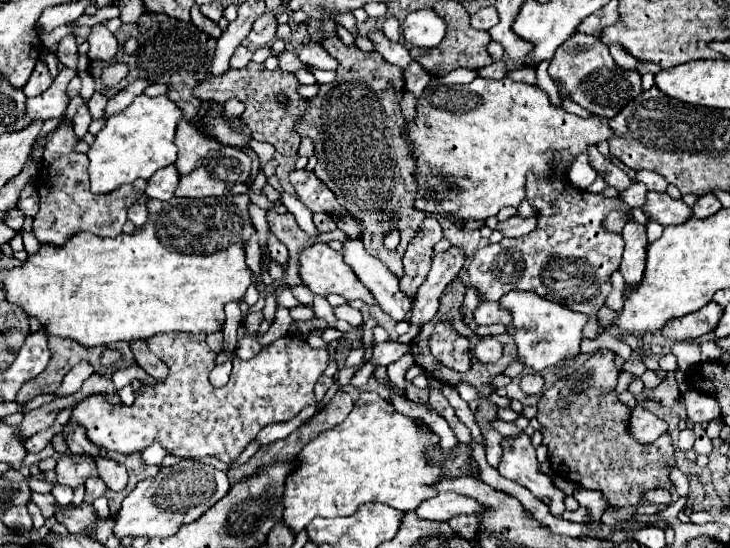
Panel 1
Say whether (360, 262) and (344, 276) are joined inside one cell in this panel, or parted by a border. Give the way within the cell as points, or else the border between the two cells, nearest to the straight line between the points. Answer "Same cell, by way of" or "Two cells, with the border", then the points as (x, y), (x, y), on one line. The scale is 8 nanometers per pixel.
Two cells, with the border (343, 252), (344, 261), (350, 265), (352, 271), (364, 284), (364, 287), (372, 293), (377, 304)

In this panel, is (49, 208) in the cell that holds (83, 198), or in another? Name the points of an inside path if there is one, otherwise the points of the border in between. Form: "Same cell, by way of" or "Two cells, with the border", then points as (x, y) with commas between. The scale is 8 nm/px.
Same cell, by way of (80, 211)

